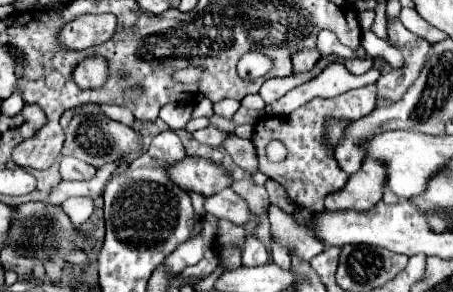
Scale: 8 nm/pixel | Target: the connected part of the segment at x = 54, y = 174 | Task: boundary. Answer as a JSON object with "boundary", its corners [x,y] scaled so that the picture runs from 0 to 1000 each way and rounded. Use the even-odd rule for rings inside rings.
{"boundary":[[[108,572],[104,586],[77,586],[77,579],[60,579],[60,586],[82,613],[82,640],[77,640],[77,654],[68,654],[64,668],[51,675],[51,695],[60,695],[60,688],[99,688],[104,668],[113,661],[113,647],[135,627],[130,572]]]}

